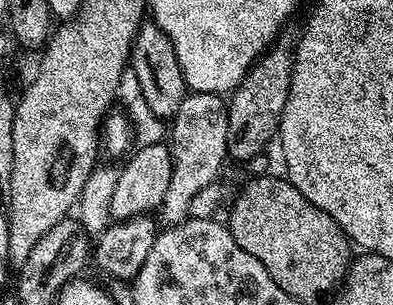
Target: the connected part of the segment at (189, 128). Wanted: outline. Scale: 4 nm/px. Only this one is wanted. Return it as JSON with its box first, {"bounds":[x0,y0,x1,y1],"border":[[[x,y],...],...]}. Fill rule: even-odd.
{"bounds":[160,92,229,224],"border":[[[208,92],[186,94],[168,126],[168,145],[174,163],[172,184],[168,184],[168,192],[164,192],[164,200],[160,207],[163,223],[177,224],[186,221],[192,196],[196,196],[200,188],[208,188],[208,184],[212,184],[219,177],[222,161],[227,161],[228,158],[226,145],[229,115],[228,102],[223,95]]]}

